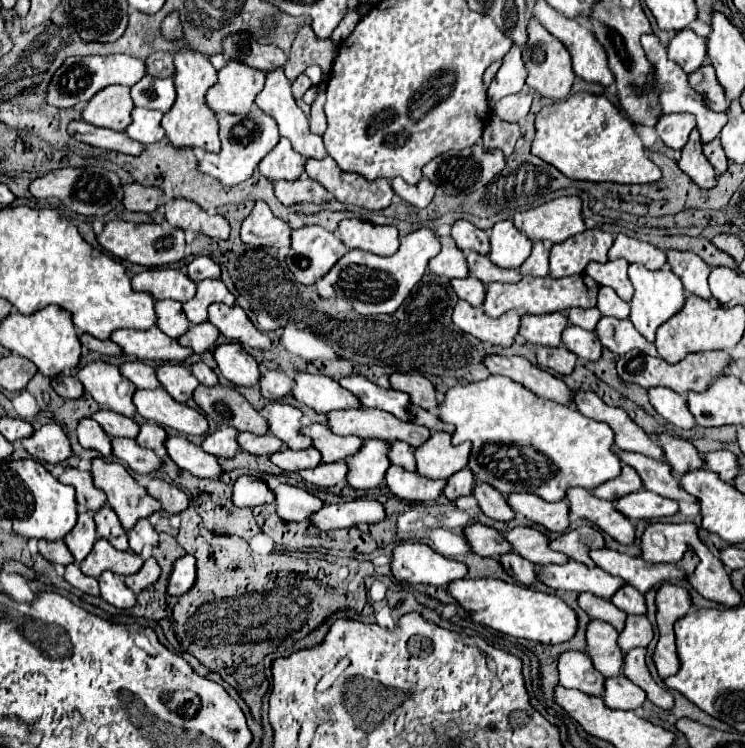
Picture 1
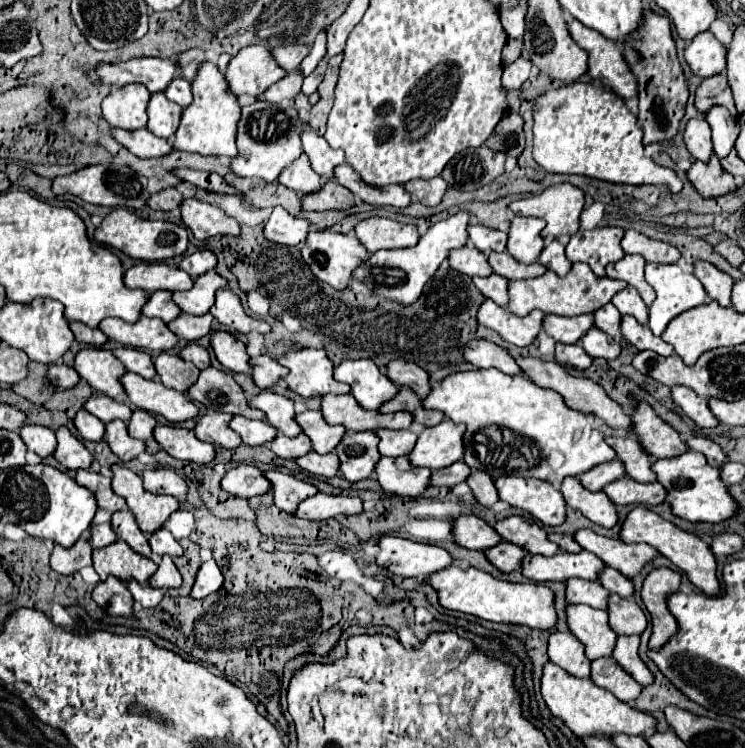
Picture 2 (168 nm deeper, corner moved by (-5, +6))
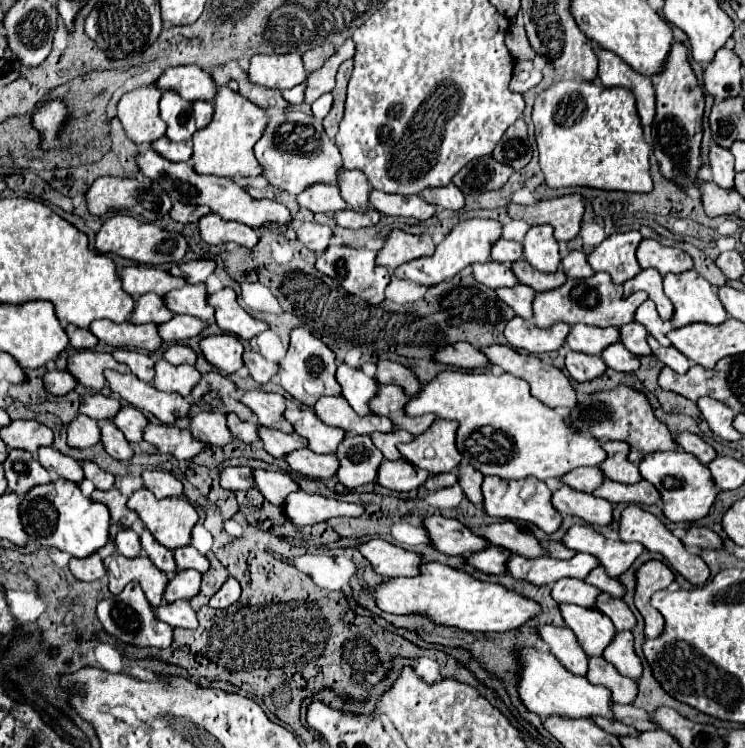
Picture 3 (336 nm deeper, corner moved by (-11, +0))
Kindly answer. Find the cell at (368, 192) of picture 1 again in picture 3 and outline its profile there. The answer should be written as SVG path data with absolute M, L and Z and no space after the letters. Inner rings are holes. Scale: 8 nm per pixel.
M369 191L371 207L379 213L395 215L395 217L415 217L415 219L429 219L435 213L435 207L425 203L419 195L389 195L383 191Z

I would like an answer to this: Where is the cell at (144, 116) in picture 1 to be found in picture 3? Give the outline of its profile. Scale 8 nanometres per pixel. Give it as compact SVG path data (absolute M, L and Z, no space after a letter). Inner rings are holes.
M165 91L161 97L161 119L167 123L165 135L171 141L189 141L197 129L191 103L175 95L175 91Z

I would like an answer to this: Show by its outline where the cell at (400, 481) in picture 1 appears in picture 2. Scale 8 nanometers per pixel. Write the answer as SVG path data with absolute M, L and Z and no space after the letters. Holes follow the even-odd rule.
M381 457L375 465L375 475L379 485L387 493L403 495L403 497L417 497L429 485L431 471L413 467L407 457Z

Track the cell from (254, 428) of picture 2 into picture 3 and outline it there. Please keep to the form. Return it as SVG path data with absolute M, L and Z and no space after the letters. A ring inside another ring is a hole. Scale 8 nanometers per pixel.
M235 413L227 415L227 427L231 429L231 433L235 437L239 437L243 443L259 443L259 423L249 423L249 421L241 421Z

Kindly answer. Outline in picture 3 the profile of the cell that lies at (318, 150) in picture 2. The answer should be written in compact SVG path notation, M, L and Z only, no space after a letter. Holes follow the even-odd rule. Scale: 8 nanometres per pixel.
M341 169L337 173L337 187L341 191L341 197L347 201L347 205L355 211L367 209L367 191L371 191L371 185L367 183L367 177L357 169Z

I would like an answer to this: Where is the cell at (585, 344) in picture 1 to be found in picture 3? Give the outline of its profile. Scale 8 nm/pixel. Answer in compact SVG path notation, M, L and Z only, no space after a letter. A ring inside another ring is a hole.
M613 343L611 347L605 347L601 357L603 357L605 365L615 369L615 371L633 373L635 369L639 369L639 359L631 351L627 351L623 347L623 343Z

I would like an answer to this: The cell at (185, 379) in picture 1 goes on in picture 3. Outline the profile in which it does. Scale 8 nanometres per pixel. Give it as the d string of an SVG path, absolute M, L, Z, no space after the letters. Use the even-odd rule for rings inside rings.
M159 359L155 363L153 385L159 391L173 391L187 397L199 381L201 381L201 373L191 365L171 365L165 359Z

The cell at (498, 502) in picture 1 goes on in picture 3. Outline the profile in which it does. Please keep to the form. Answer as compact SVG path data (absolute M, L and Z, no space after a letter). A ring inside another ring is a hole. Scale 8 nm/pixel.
M471 465L461 467L459 473L459 485L463 487L467 499L475 505L483 503L483 493L481 493L481 483L483 483L483 473L479 473L477 469L473 469Z

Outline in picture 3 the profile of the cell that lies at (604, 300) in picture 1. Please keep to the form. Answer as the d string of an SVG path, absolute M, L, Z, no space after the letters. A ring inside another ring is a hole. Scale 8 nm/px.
M643 301L643 305L635 311L635 321L641 323L649 331L649 335L653 335L663 347L671 345L671 341L665 337L665 323L659 319L655 311L655 303Z

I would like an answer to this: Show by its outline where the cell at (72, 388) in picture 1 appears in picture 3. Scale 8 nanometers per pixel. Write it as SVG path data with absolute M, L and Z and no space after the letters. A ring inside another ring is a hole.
M49 371L43 381L51 395L67 395L79 385L79 381L69 371Z

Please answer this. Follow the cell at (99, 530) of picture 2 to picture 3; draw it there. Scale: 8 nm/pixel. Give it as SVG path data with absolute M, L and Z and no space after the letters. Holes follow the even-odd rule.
M121 529L115 537L115 547L117 553L125 557L135 557L139 555L139 535L133 529Z

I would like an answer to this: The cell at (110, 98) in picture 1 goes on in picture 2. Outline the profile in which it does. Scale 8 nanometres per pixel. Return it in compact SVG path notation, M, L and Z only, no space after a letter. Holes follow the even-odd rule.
M141 83L125 85L103 99L103 117L111 127L137 131L147 125L147 103L151 93Z

